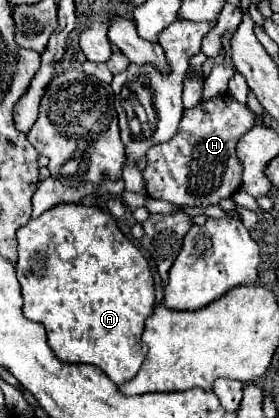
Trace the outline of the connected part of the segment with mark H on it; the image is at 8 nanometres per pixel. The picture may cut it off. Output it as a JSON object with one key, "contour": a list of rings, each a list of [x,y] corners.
{"contour":[[[228,94],[200,102],[184,110],[178,132],[164,144],[152,146],[144,168],[146,192],[150,198],[168,200],[178,206],[210,206],[222,198],[230,198],[240,188],[240,162],[236,158],[236,142],[254,126],[254,114],[246,104],[236,102]]]}

